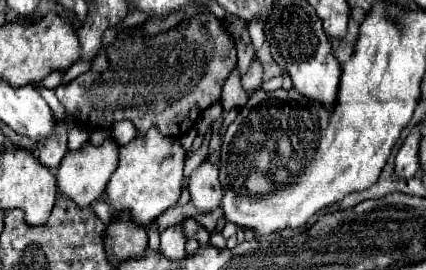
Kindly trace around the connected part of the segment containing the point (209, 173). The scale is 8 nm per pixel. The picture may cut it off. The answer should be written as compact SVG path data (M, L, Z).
M204 161L200 167L196 167L188 177L188 191L192 195L190 201L202 213L210 213L212 209L216 209L224 195L218 179L218 167L210 161Z

